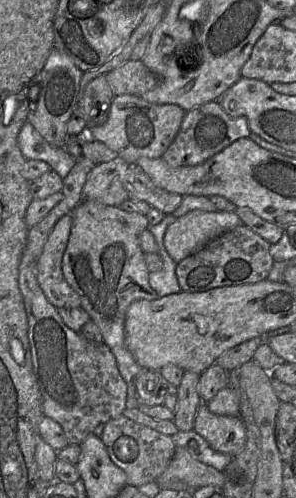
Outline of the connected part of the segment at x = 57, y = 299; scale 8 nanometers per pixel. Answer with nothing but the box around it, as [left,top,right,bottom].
[37,214,81,308]

